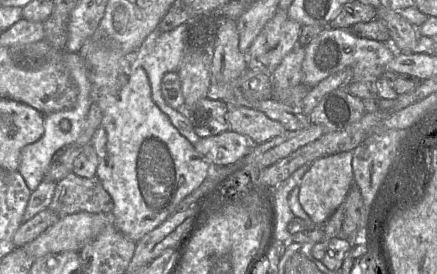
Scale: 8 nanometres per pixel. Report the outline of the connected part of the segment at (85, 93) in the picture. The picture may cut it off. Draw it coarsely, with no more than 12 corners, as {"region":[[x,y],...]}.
{"region":[[62,51],[77,88],[73,108],[44,115],[44,134],[21,150],[18,172],[31,192],[54,155],[74,144],[91,105],[78,52]]}

